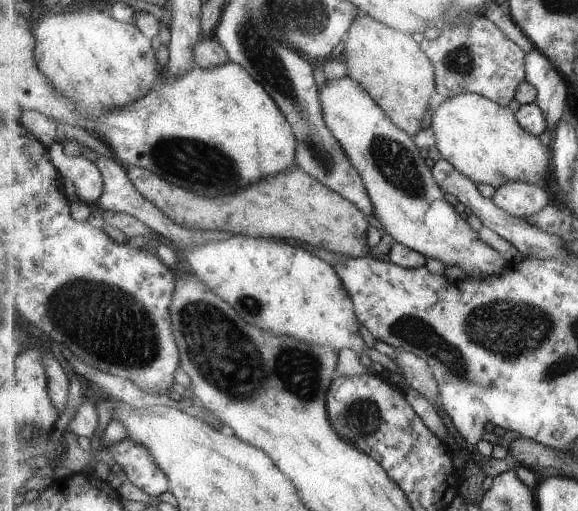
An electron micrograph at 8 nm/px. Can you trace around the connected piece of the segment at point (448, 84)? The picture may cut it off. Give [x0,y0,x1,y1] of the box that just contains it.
[421,16,526,108]

